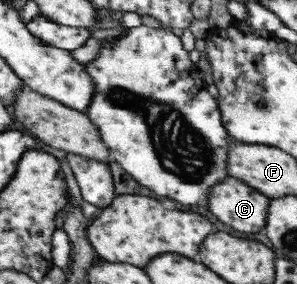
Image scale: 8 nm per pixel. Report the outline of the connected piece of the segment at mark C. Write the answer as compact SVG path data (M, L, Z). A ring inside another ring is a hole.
M232 177L209 187L206 206L223 224L237 232L259 232L264 228L270 199Z

